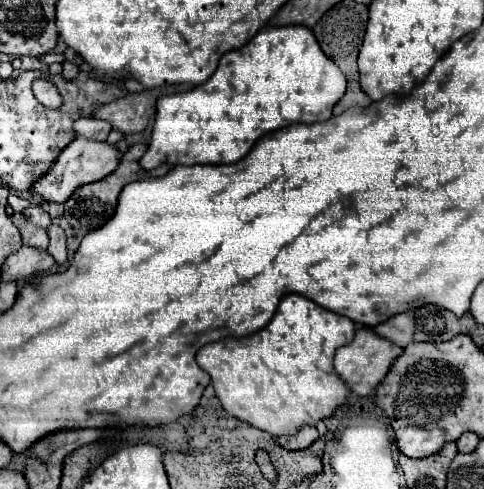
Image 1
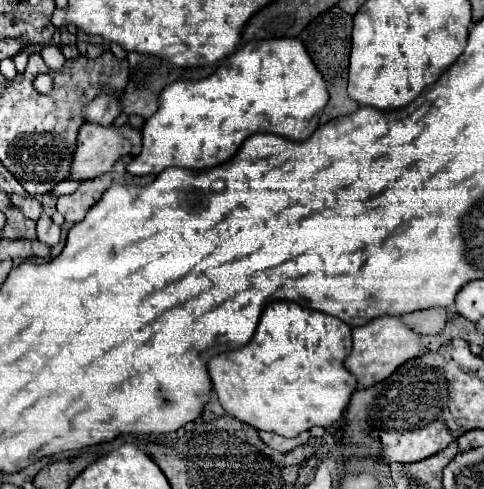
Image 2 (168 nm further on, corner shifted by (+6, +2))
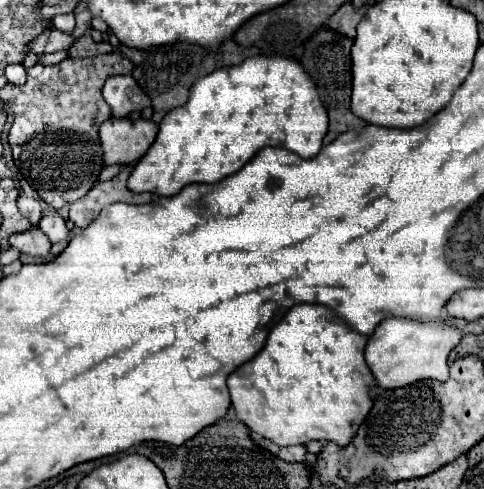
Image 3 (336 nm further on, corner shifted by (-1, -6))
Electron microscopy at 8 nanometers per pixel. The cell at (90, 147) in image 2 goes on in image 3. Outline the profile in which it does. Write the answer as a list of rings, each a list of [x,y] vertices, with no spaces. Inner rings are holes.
[[[110,118],[100,126],[100,144],[104,152],[104,166],[126,166],[126,164],[136,164],[152,146],[156,138],[158,126],[152,120],[120,120],[120,118]]]

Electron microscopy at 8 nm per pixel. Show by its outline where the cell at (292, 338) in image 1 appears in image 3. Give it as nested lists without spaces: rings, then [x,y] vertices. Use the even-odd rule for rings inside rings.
[[[300,304],[292,308],[268,332],[264,348],[228,376],[238,420],[278,446],[306,444],[310,440],[346,446],[376,396],[376,382],[364,360],[366,342],[366,336],[336,322],[324,306]]]

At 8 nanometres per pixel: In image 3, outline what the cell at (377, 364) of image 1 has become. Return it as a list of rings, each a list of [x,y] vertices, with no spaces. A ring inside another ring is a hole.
[[[386,318],[370,336],[364,356],[380,388],[402,388],[424,378],[442,382],[448,378],[448,354],[460,338],[462,332],[446,326],[444,320],[416,322],[408,318]]]

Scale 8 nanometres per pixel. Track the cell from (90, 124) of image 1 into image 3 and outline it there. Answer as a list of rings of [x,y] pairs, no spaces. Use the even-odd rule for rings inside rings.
[[[112,76],[112,78],[108,78],[102,94],[104,94],[104,100],[108,102],[108,106],[112,108],[114,118],[128,118],[134,110],[150,107],[150,98],[138,88],[138,84],[134,82],[132,76]]]

